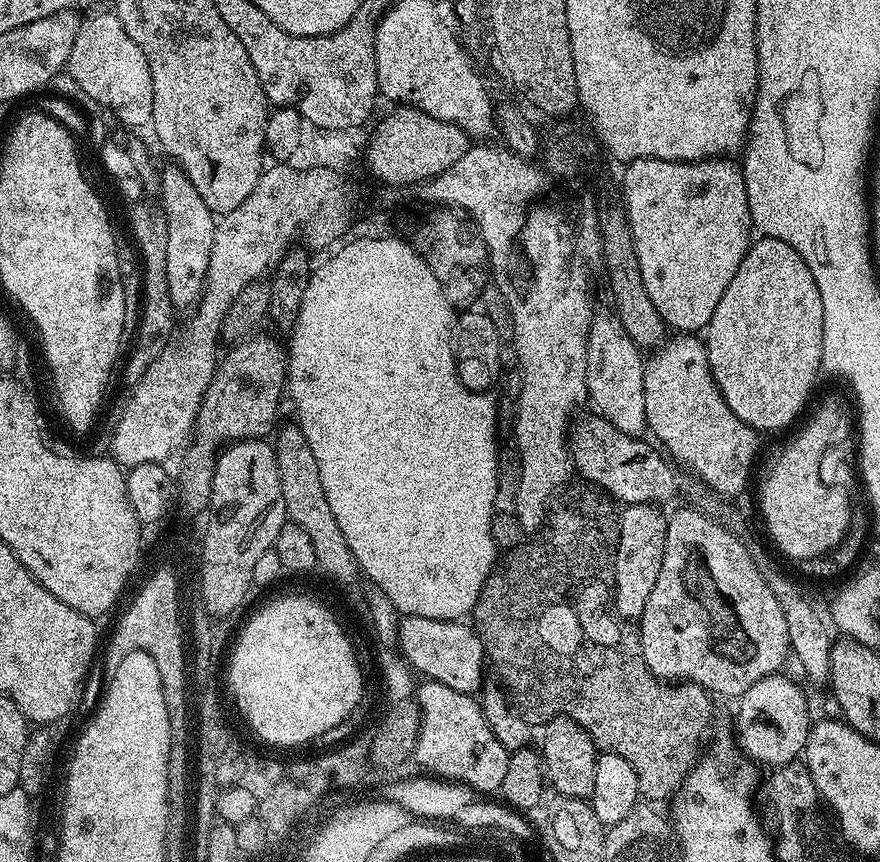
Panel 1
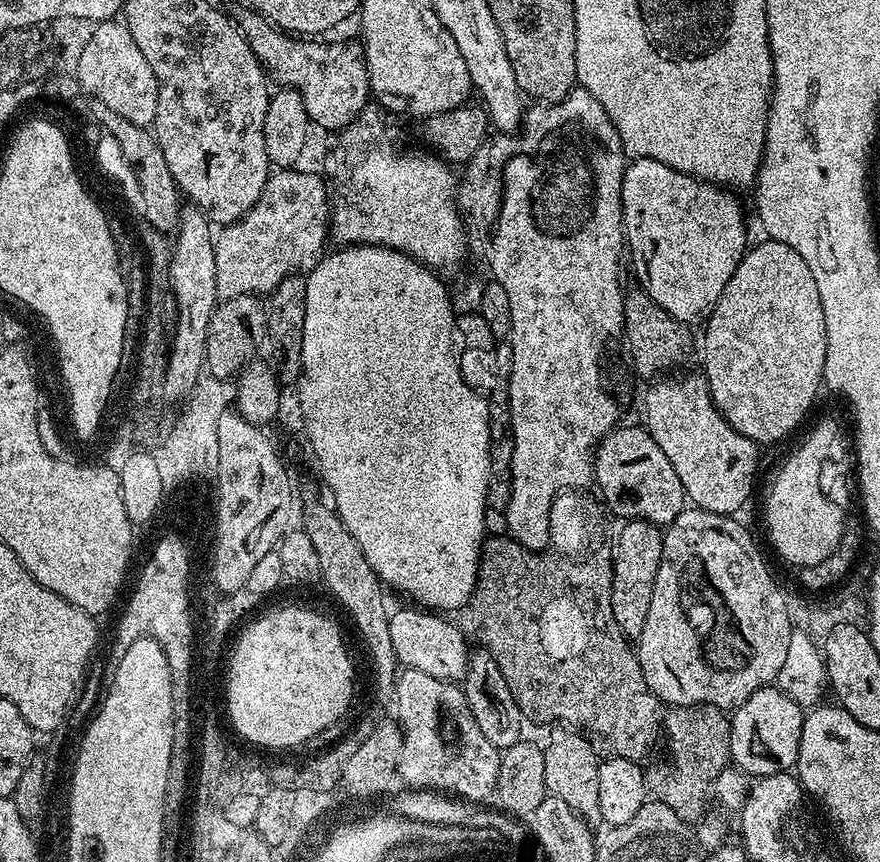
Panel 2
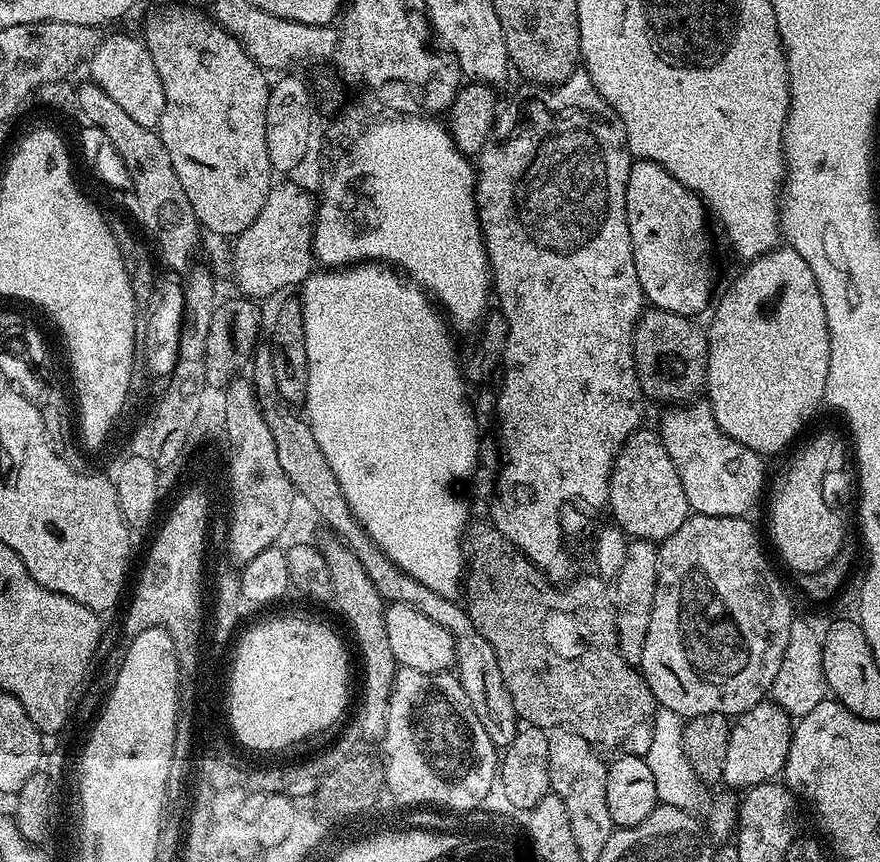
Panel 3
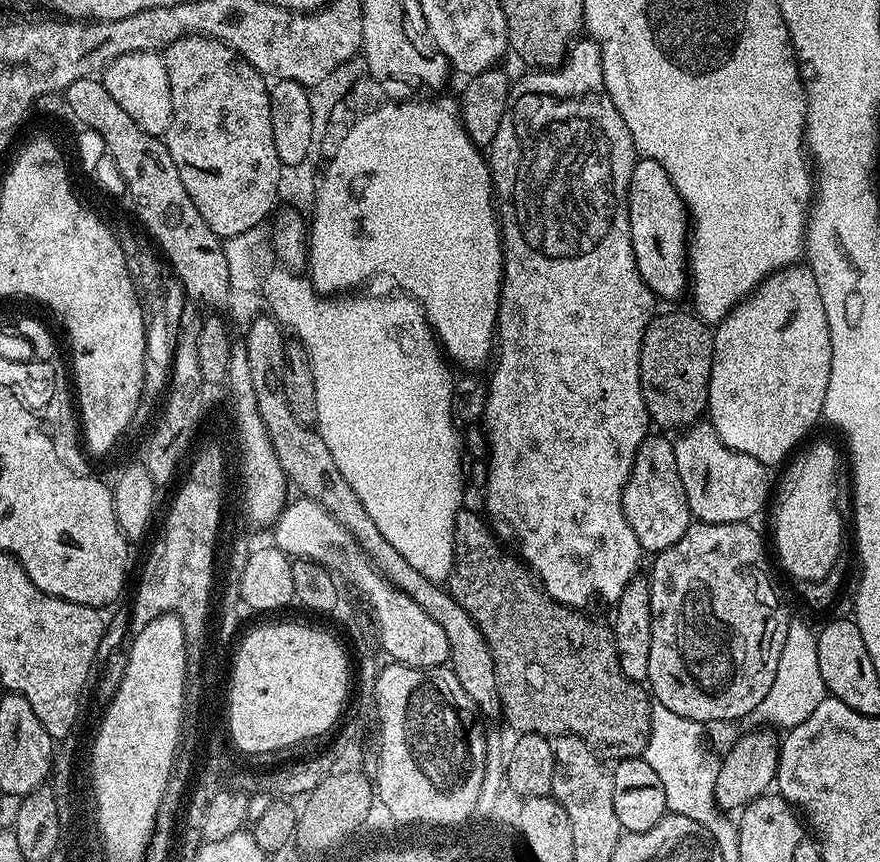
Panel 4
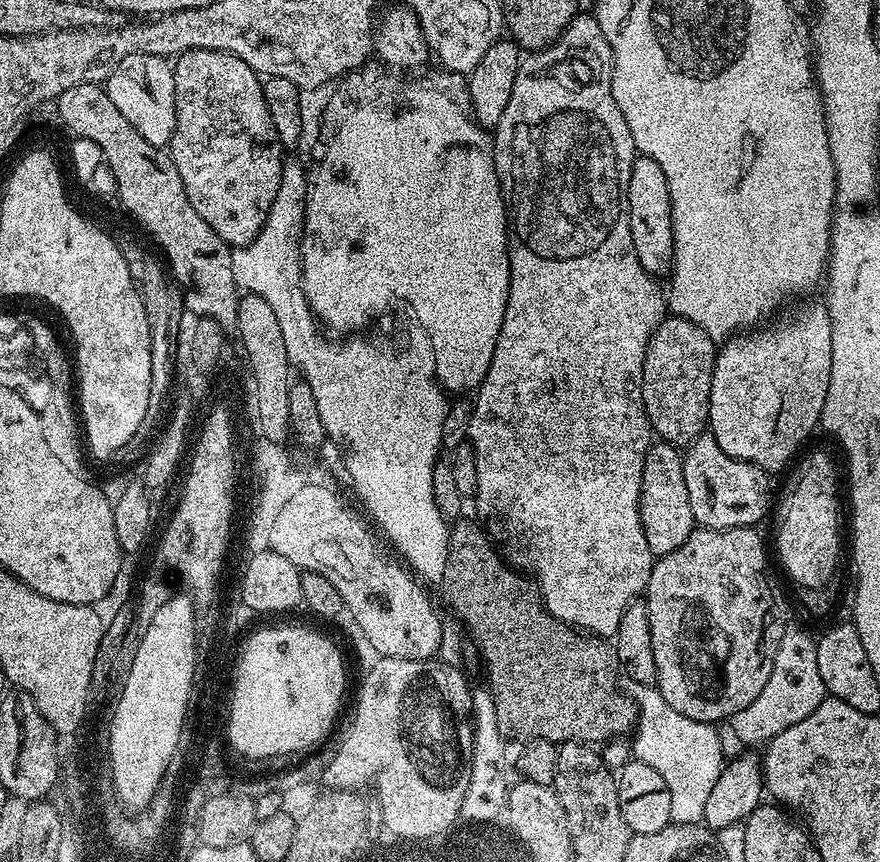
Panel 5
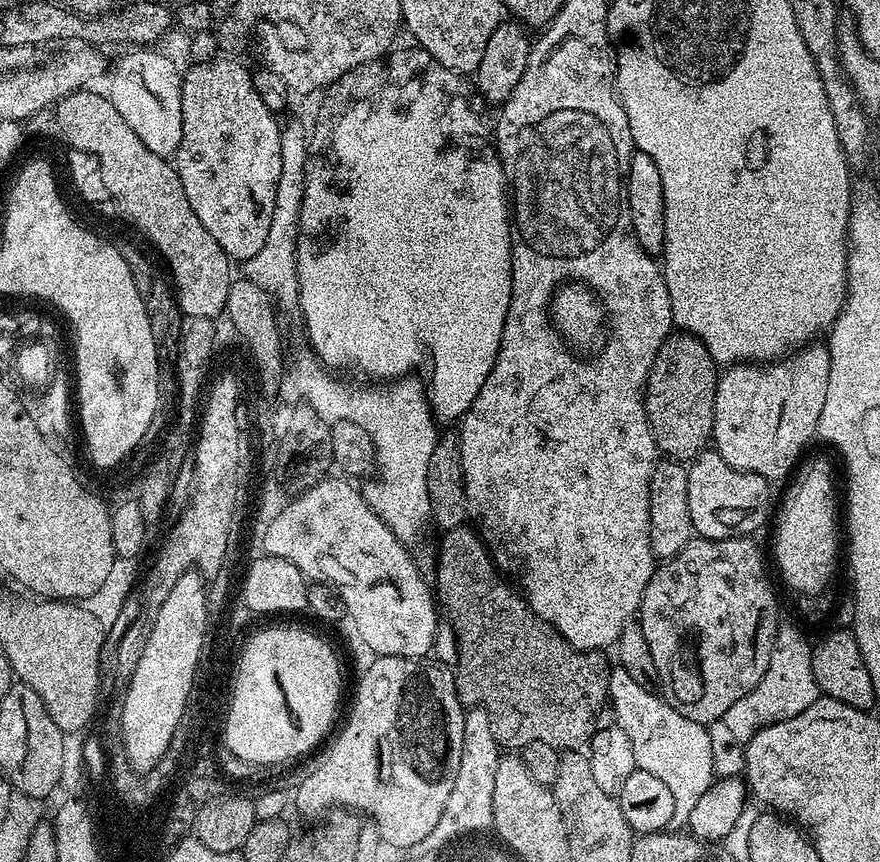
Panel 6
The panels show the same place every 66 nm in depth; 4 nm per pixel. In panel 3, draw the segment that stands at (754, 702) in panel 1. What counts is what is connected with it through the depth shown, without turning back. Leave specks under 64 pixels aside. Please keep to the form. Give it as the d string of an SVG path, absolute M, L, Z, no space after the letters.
M775 702L759 704L735 717L726 750L723 783L732 790L747 790L755 784L775 781L784 771L786 754L790 754L793 727L793 717Z

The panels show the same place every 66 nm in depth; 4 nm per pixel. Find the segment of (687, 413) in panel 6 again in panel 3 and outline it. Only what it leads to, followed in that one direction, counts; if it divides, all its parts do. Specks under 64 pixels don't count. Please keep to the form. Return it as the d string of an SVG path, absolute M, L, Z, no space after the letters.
M661 308L645 309L635 326L632 353L641 393L647 399L682 404L701 395L708 378L708 333L691 317Z

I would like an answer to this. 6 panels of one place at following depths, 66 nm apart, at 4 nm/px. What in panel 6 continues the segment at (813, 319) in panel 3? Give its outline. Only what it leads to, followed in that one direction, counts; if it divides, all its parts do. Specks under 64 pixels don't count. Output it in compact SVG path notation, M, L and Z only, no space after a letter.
M813 342L775 362L745 362L725 367L719 373L714 394L711 439L714 451L726 458L734 470L758 474L769 482L791 477L805 455L804 447L817 435L818 418L822 418L829 383L830 354L820 342Z

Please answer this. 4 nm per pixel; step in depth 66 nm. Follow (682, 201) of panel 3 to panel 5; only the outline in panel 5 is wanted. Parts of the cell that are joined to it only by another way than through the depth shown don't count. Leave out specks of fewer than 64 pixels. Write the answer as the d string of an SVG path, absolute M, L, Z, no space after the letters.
M637 155L630 170L630 186L628 187L628 217L630 218L630 234L634 238L634 250L638 254L638 262L654 277L660 278L671 273L672 255L674 254L674 234L672 233L672 211L670 210L670 190L666 190L666 174L662 174L662 166L654 162L654 158Z

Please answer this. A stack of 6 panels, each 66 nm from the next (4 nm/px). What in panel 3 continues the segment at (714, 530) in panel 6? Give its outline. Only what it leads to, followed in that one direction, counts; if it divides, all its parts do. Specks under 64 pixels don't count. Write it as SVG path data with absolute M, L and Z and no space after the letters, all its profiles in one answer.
M688 402L683 406L669 407L668 413L660 420L658 431L660 441L666 446L666 454L674 462L678 470L678 478L682 478L682 490L686 490L688 507L693 513L701 516L744 516L756 504L760 491L764 488L764 464L761 453L742 446L730 434L726 434L718 426L712 413L712 405L707 402Z

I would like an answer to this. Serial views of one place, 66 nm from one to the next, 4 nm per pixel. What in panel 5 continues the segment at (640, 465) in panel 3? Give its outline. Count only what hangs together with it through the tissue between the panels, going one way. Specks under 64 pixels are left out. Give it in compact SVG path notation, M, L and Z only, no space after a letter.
M656 442L648 449L642 470L640 521L646 534L646 546L650 546L656 558L670 554L670 550L678 550L678 546L682 546L694 531L690 494L686 494L684 458L675 444Z

